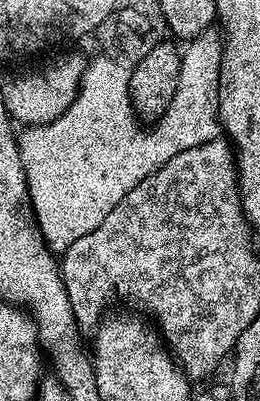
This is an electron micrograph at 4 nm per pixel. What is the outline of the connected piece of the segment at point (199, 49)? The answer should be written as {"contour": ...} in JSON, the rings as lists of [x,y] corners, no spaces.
{"contour":[[[217,29],[207,30],[192,40],[188,47],[189,52],[184,52],[181,61],[181,86],[177,88],[169,108],[150,126],[153,127],[150,131],[144,131],[140,127],[142,124],[133,109],[133,97],[129,94],[130,68],[124,62],[101,53],[97,55],[98,59],[88,60],[85,76],[81,78],[81,88],[77,90],[75,101],[71,101],[64,113],[55,117],[55,121],[35,123],[20,132],[17,148],[29,186],[29,204],[33,207],[37,228],[41,230],[41,236],[50,251],[63,253],[71,245],[75,245],[79,237],[94,231],[107,217],[107,213],[111,213],[111,209],[115,209],[115,205],[119,205],[119,201],[123,201],[123,197],[127,197],[127,193],[135,189],[135,185],[167,165],[171,157],[218,138],[222,32]]]}

